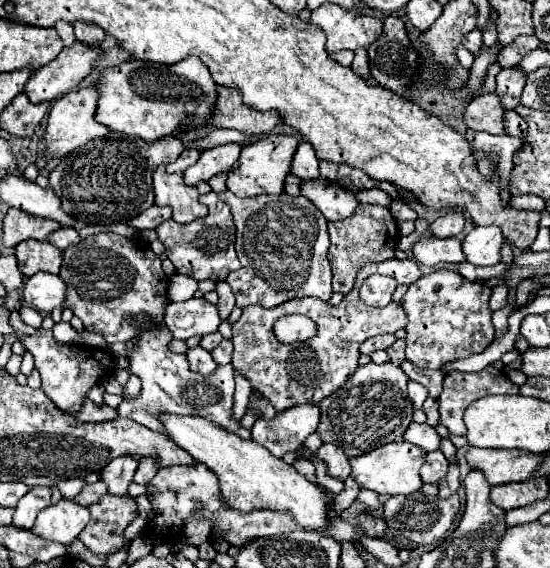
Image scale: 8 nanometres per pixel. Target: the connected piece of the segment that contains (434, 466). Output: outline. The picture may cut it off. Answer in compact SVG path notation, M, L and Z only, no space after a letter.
M435 450L435 452L427 454L427 462L421 468L421 478L423 478L423 482L437 486L439 480L443 480L447 476L447 470L449 470L447 458L443 456L441 450Z

